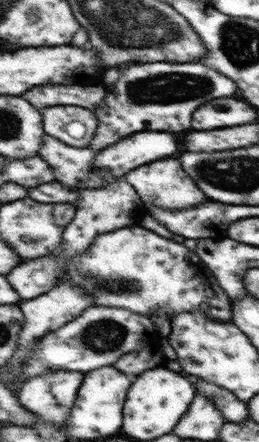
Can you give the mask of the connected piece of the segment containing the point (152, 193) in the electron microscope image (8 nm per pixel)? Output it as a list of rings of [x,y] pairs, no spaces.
[[[162,159],[138,166],[123,175],[124,179],[136,190],[142,203],[156,205],[161,208],[172,210],[186,209],[196,203],[206,201],[204,193],[194,185],[194,181],[182,171],[180,161],[176,159]]]

